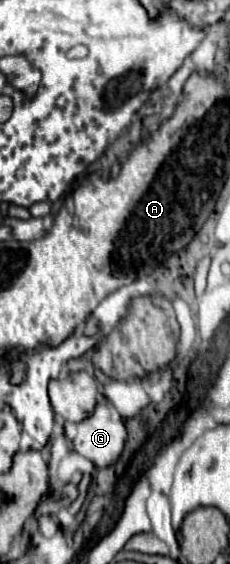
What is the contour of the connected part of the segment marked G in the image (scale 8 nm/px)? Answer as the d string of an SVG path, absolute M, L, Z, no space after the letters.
M100 400L94 414L86 420L82 420L78 424L78 434L74 438L74 450L86 458L90 458L98 468L108 468L114 466L124 450L126 444L126 426L122 422L122 418L110 408L110 404L106 400Z

